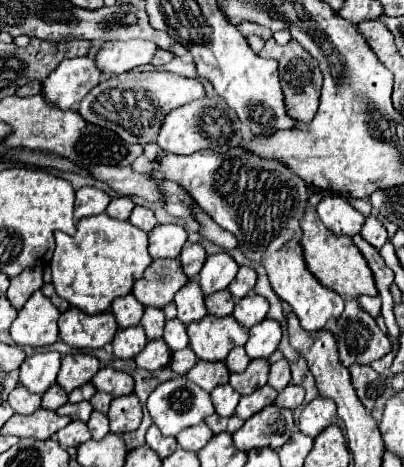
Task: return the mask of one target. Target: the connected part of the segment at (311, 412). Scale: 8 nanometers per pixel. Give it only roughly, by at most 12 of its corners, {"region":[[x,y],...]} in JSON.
{"region":[[316,397],[300,415],[300,431],[314,439],[336,415],[336,405]]}

